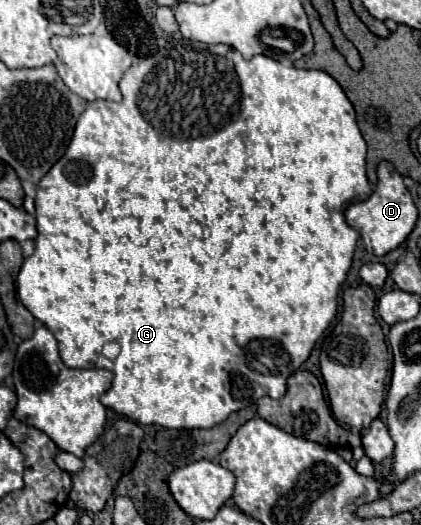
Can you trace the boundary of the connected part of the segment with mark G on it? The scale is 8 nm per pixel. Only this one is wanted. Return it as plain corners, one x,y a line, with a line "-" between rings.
176,34
168,40
168,44
158,54
140,60
140,64
130,66
120,80
120,90
124,96
122,102
108,102
108,100
88,102
86,110
80,114
78,122
76,122
74,136
72,136
72,142
70,142
66,154
38,182
38,192
36,192
36,228
38,228
36,250
30,258
24,260
24,264
20,268
18,294
20,294
22,304
34,314
34,318
38,318
58,340
58,350
60,350
62,362
66,366
70,366
70,368
105,368
114,374
112,388
100,398
100,402
106,408
112,408
118,414
124,414
126,418
130,418
138,424
160,424
164,428
184,428
184,430
212,428
212,426
224,422
230,416
230,412
236,412
240,408
250,406
256,398
260,398
264,394
270,398
282,398
286,394
286,380
308,360
314,344
318,342
322,332
330,326
330,322
336,318
338,290
340,290
340,284
346,280
346,274
352,266
354,248
356,248
356,242
360,238
360,234
346,224
344,212
350,204
362,202
372,194
370,182
366,178
366,142
358,130
356,112
354,112
352,102
346,98
344,90
340,88
340,84
330,74
326,74
322,70
300,70
300,68
284,66
284,64
280,64
280,62
276,62
264,54
258,54
258,56
252,56
250,60
246,60
246,58
242,58
242,54
238,50
234,50
232,46
226,46
226,44
208,46
202,42
186,40
186,38

